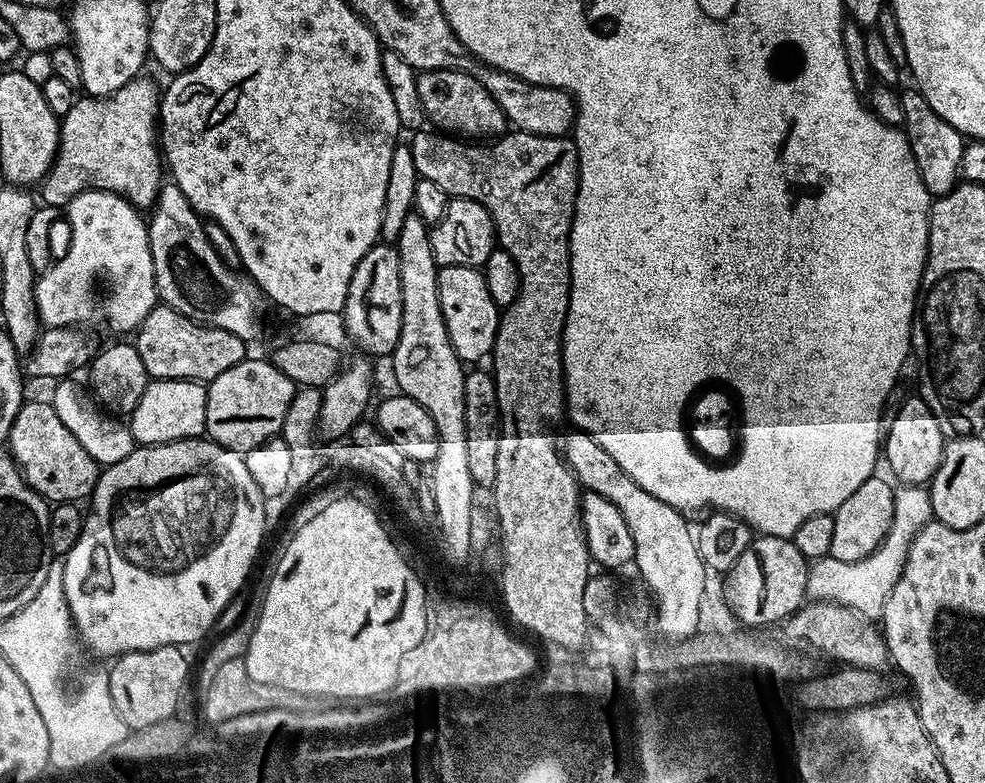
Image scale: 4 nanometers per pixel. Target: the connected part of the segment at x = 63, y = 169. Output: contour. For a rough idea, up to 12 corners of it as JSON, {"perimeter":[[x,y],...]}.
{"perimeter":[[141,74],[60,120],[39,199],[155,205],[161,89]]}

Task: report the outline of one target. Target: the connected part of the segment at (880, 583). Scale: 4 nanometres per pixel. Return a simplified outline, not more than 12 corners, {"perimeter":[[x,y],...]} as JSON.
{"perimeter":[[896,488],[886,538],[858,562],[811,561],[805,597],[883,617],[932,493]]}

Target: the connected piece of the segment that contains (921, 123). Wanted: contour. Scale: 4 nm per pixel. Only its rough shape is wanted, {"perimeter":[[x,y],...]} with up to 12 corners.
{"perimeter":[[915,87],[902,131],[933,198],[961,179],[965,137]]}

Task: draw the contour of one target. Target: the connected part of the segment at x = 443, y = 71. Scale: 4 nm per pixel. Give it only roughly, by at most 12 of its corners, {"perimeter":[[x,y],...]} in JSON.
{"perimeter":[[421,71],[429,125],[457,138],[504,135],[498,102],[469,72]]}

